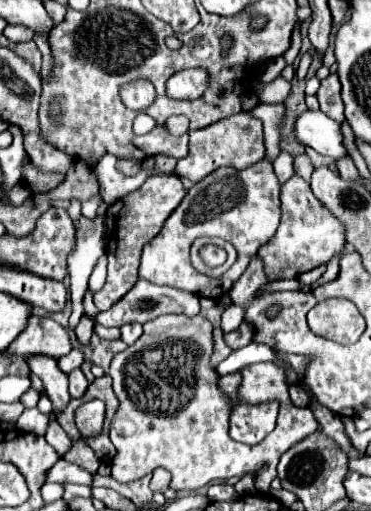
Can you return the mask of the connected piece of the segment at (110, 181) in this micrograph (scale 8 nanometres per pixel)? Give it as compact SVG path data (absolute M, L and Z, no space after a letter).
M107 155L105 159L99 161L99 165L93 171L97 177L97 183L99 183L99 195L109 205L115 203L117 199L121 199L123 195L127 195L129 191L135 191L143 183L141 175L127 177L115 167L115 163L117 161L109 159L109 155Z

